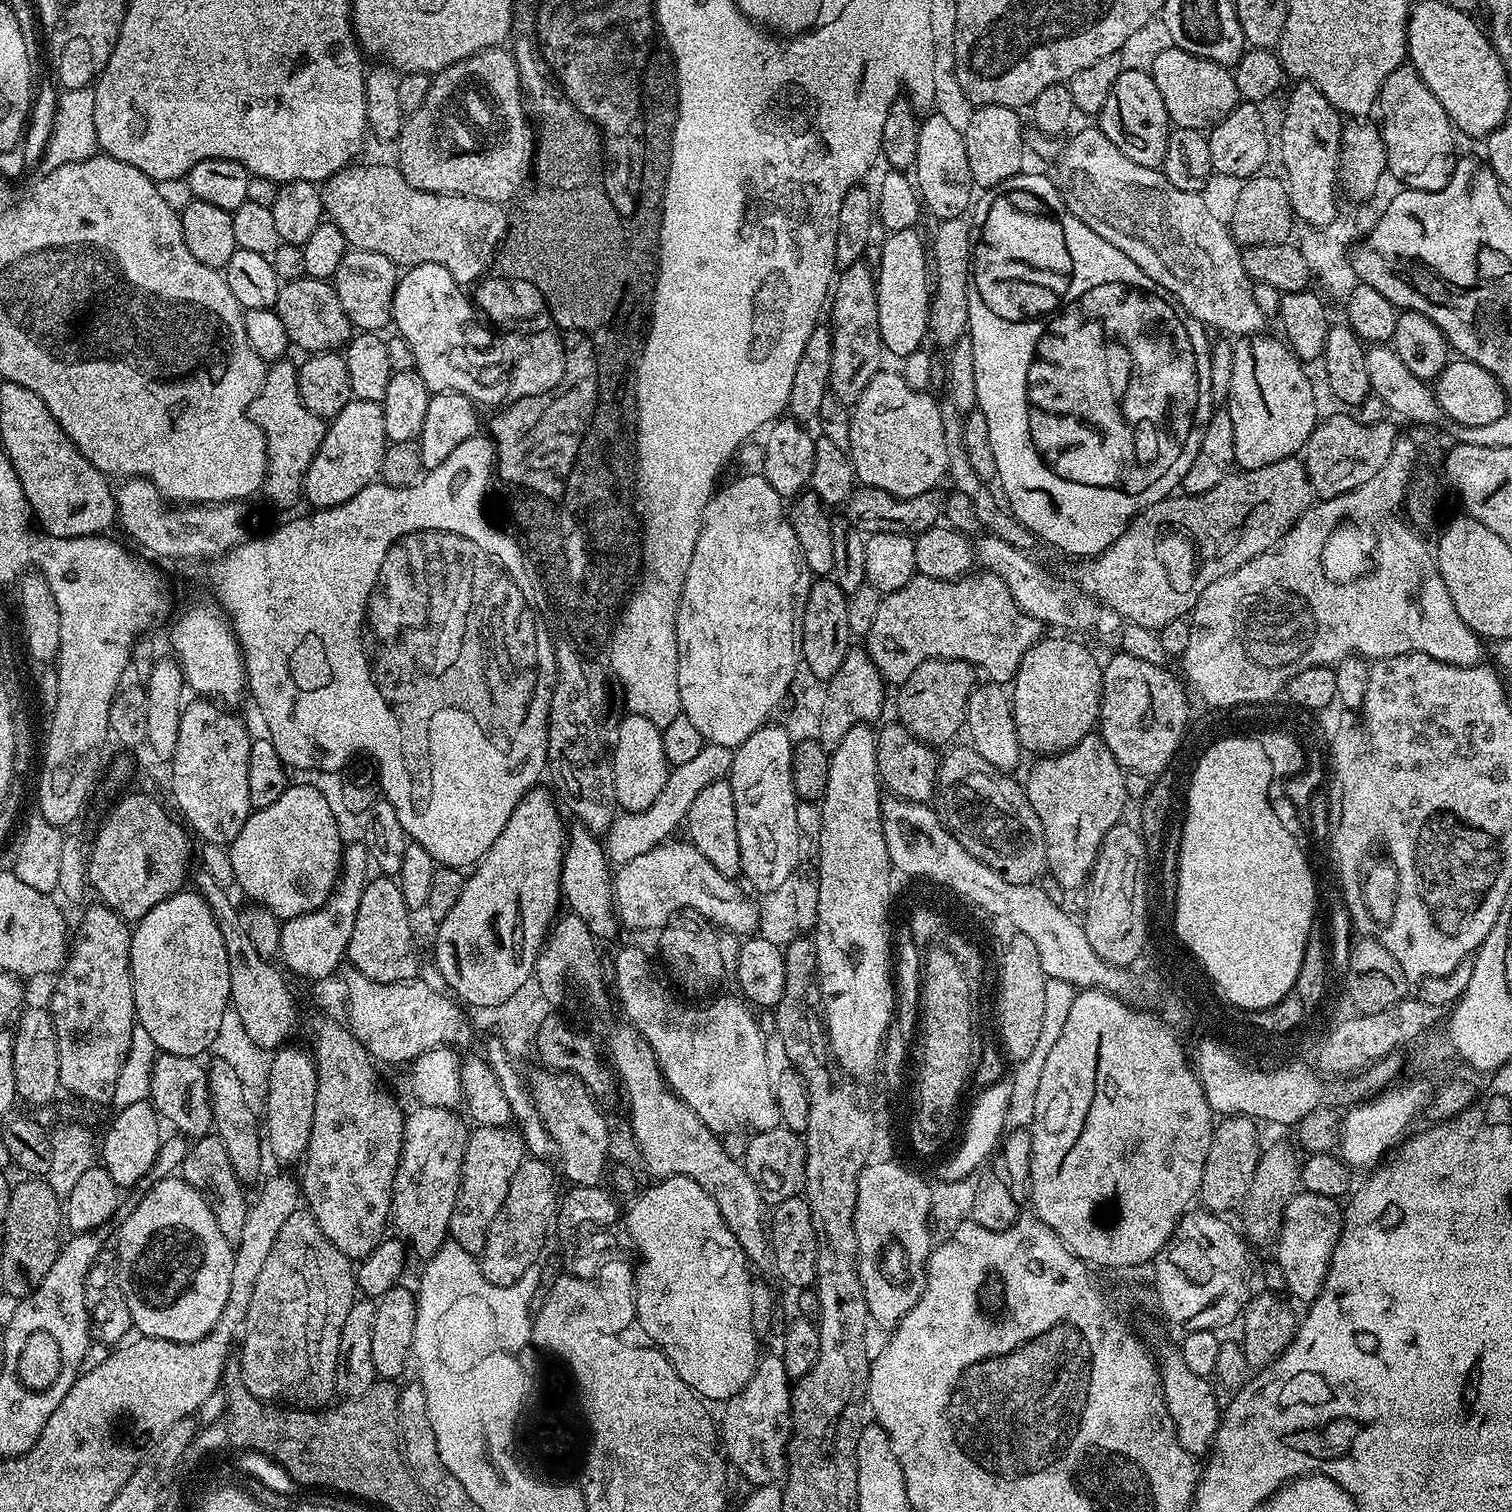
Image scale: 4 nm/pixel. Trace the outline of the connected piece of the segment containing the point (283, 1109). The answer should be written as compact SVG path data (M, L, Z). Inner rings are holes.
M280 1046L275 1049L271 1057L272 1065L269 1074L269 1094L267 1107L262 1113L262 1126L266 1131L266 1148L272 1151L272 1156L280 1166L290 1166L295 1162L303 1161L310 1142L310 1130L314 1126L314 1102L318 1098L318 1074L316 1061L309 1049L288 1048Z

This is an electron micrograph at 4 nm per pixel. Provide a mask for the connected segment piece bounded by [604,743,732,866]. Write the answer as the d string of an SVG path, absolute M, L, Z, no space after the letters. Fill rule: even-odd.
M705 743L697 757L675 765L667 776L666 784L650 808L638 812L619 813L604 834L605 852L609 861L616 866L633 861L640 854L653 848L655 844L667 841L679 825L688 817L690 803L705 789L710 782L725 779L732 768L731 749L717 744Z

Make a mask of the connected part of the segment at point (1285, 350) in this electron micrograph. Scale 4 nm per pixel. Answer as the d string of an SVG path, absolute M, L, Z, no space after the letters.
M1257 334L1241 336L1234 344L1234 366L1230 378L1230 394L1228 395L1227 410L1230 422L1234 422L1234 454L1236 464L1241 469L1261 468L1274 462L1296 456L1316 428L1316 392L1303 372L1301 361L1296 359L1292 349L1283 339Z

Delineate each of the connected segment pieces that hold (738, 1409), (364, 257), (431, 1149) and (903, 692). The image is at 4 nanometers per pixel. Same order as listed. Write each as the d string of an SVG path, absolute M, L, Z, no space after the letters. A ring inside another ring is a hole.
M764 1355L757 1361L755 1374L738 1394L725 1401L724 1414L720 1417L720 1442L725 1459L748 1480L751 1485L760 1487L776 1484L787 1475L787 1446L791 1436L791 1389L792 1380L785 1368L781 1355Z
M352 248L342 258L338 270L331 278L331 285L336 289L338 302L346 310L346 318L353 329L361 332L385 331L384 327L392 324L392 303L398 279L398 266L386 258L386 254L374 254L374 250Z
M423 1106L417 1109L404 1122L404 1145L392 1187L390 1224L401 1232L399 1235L413 1253L427 1258L444 1245L449 1235L470 1128L460 1121L459 1111Z
M938 659L922 662L922 666L918 666L918 670L914 670L914 674L910 674L910 678L899 685L900 697L896 700L896 708L900 711L899 723L907 728L909 734L918 737L923 744L937 746L936 744L946 743L951 736L956 736L959 732L961 735L968 714L968 699L977 683L977 669L965 660Z

